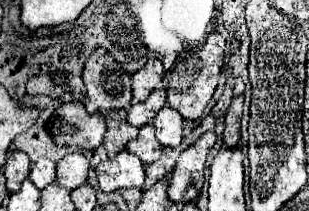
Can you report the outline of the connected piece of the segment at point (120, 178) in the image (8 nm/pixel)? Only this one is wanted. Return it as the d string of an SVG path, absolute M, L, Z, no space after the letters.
M120 150L114 158L108 158L96 166L100 190L112 192L122 188L134 188L144 184L144 164L128 150Z

